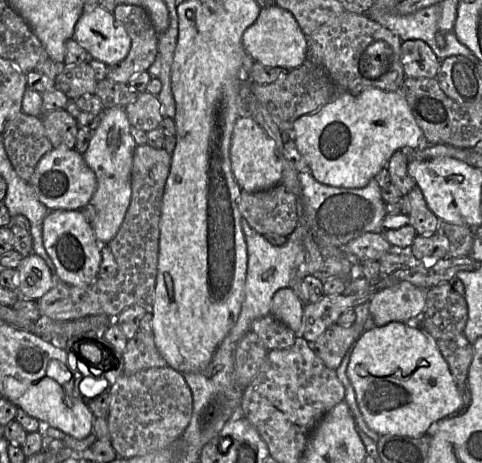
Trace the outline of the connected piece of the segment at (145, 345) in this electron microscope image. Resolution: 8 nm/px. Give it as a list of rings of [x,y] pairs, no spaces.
[[[140,330],[133,338],[127,340],[122,353],[125,375],[133,375],[139,371],[154,367],[166,367],[167,363],[158,351],[152,333]]]

